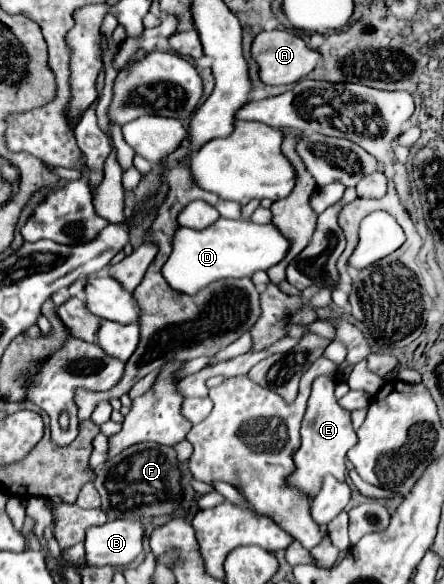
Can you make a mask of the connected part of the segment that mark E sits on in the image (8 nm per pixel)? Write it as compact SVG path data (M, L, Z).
M329 376L315 378L311 396L307 400L307 410L301 422L301 446L293 456L295 472L293 476L287 476L287 484L305 492L307 500L313 500L327 474L335 476L339 482L345 482L347 480L345 460L347 460L347 452L355 446L355 442L357 442L357 434L351 426L349 412L337 404L331 378Z

